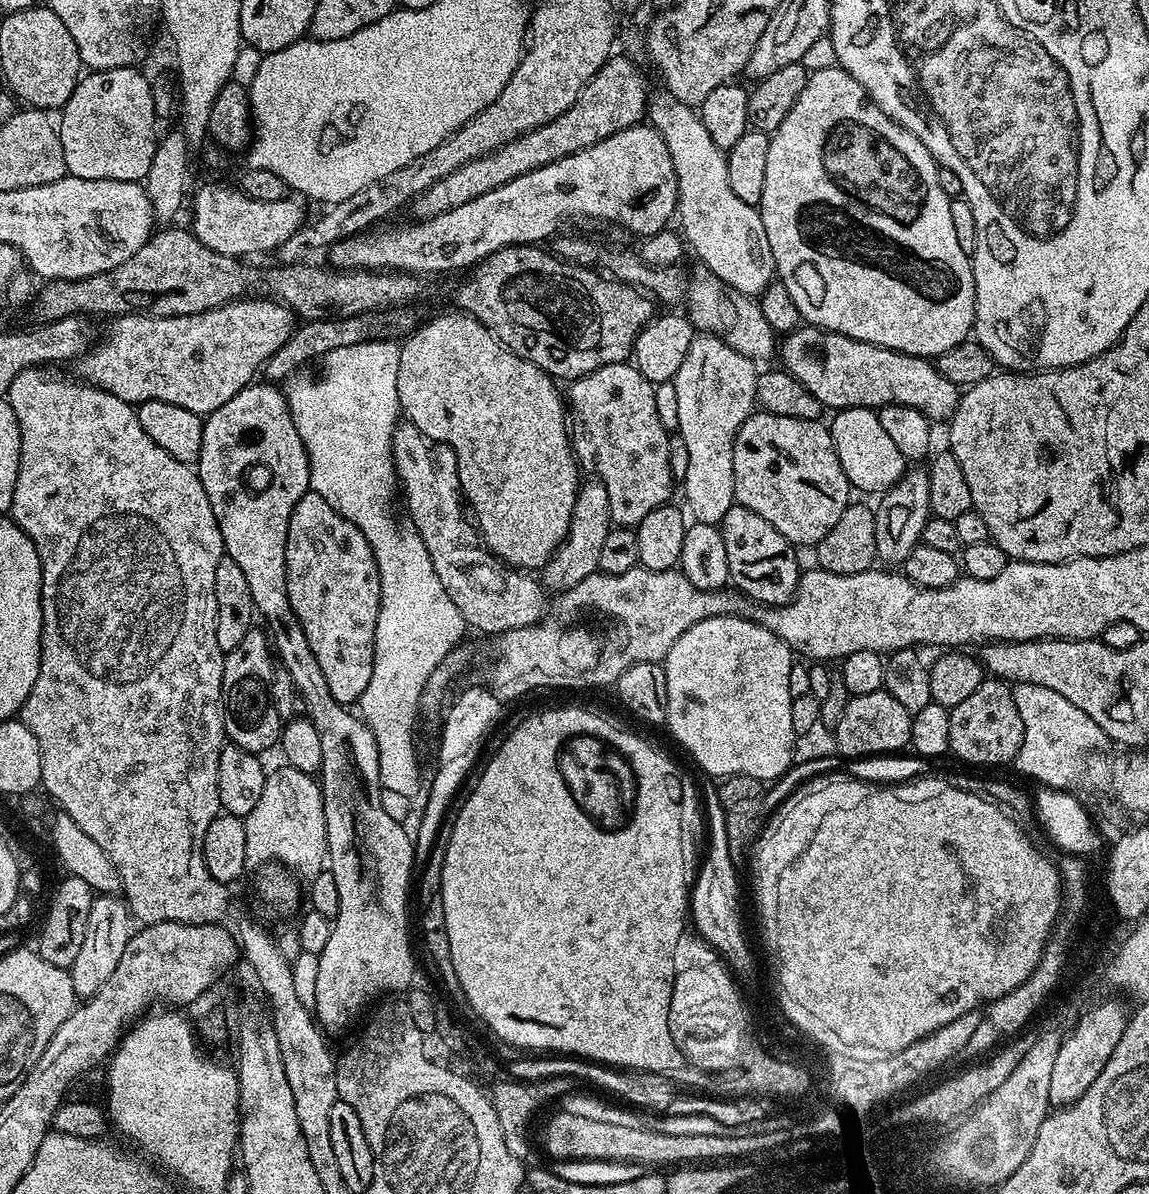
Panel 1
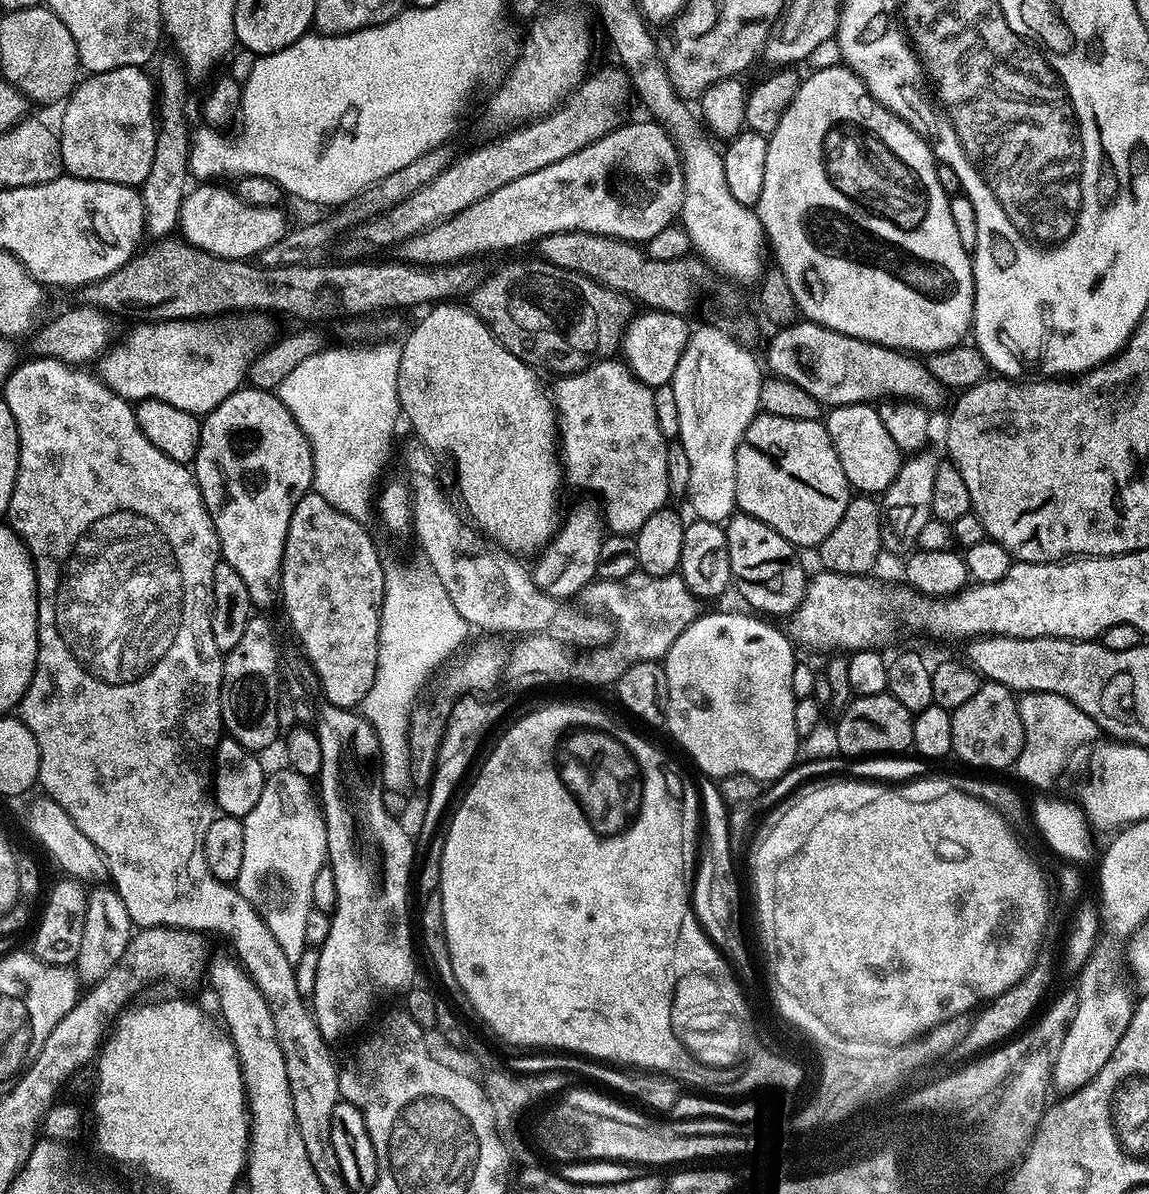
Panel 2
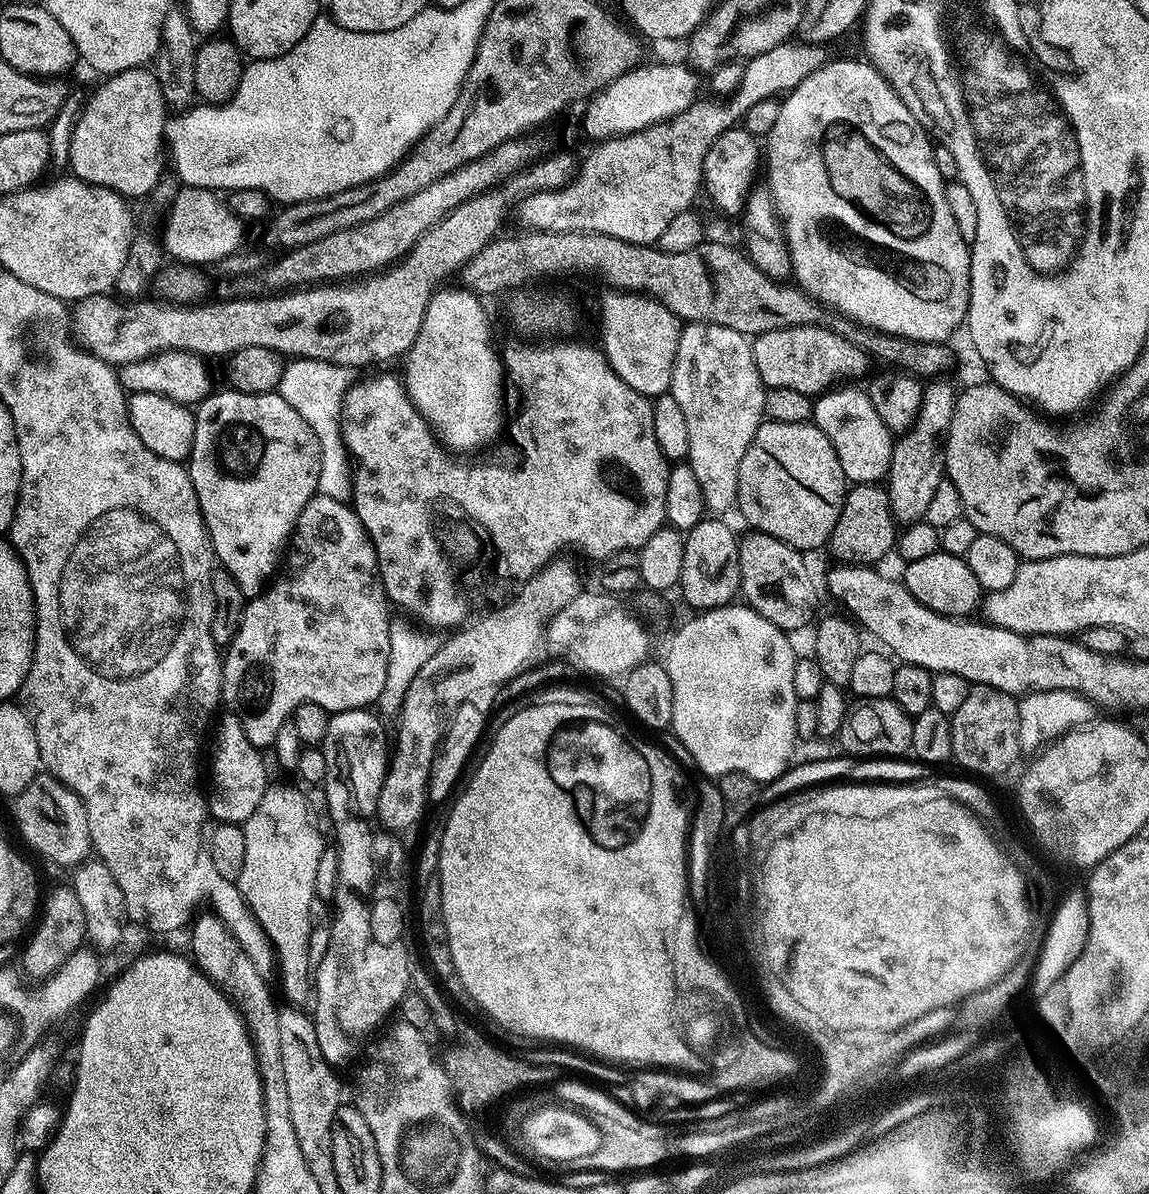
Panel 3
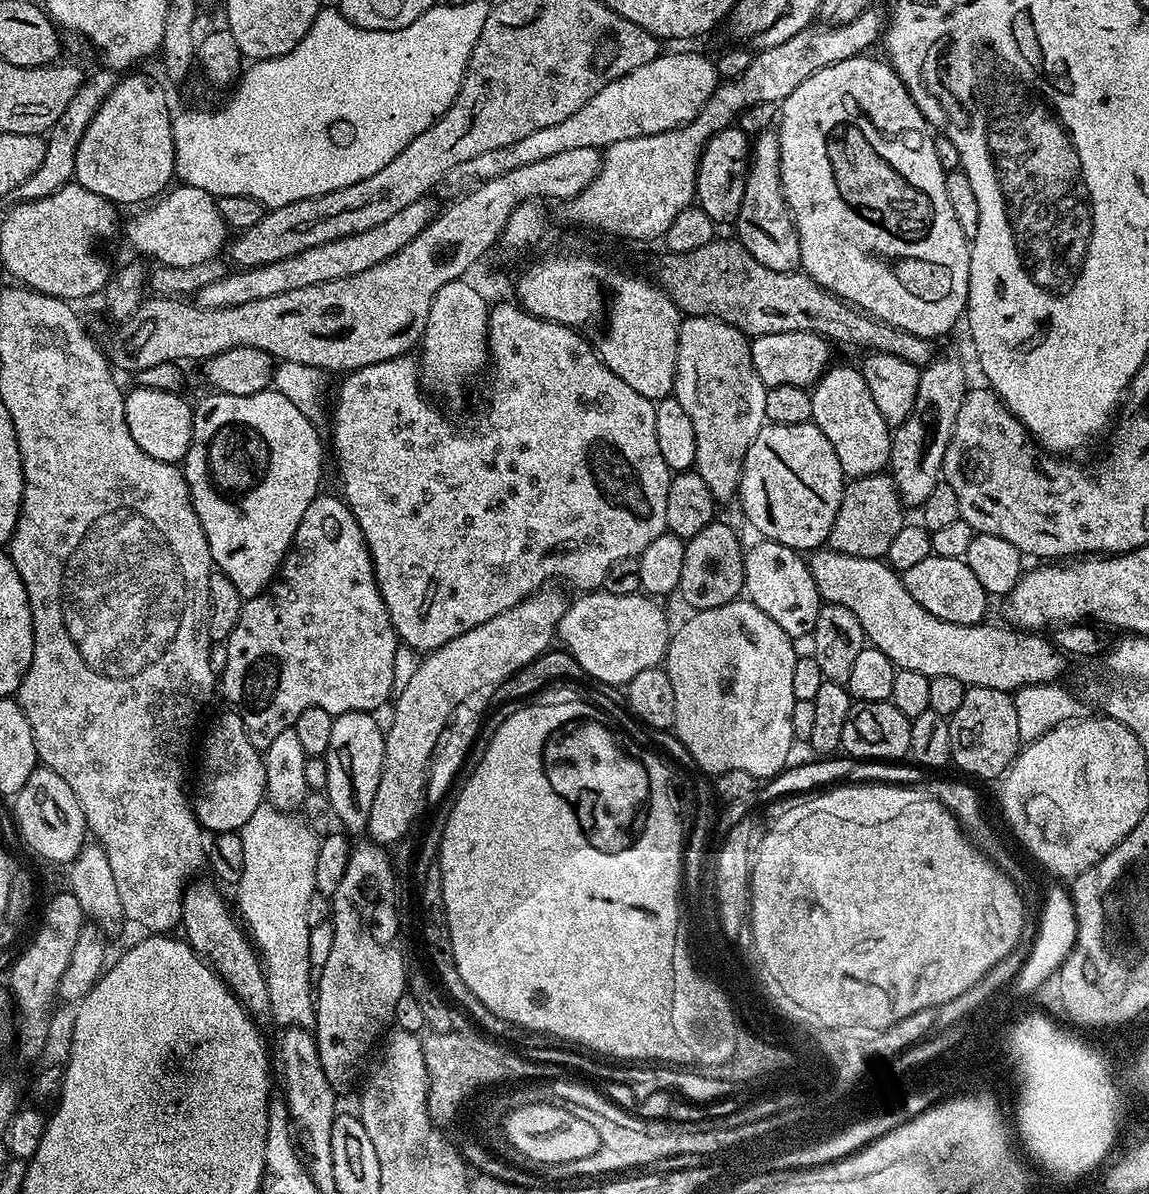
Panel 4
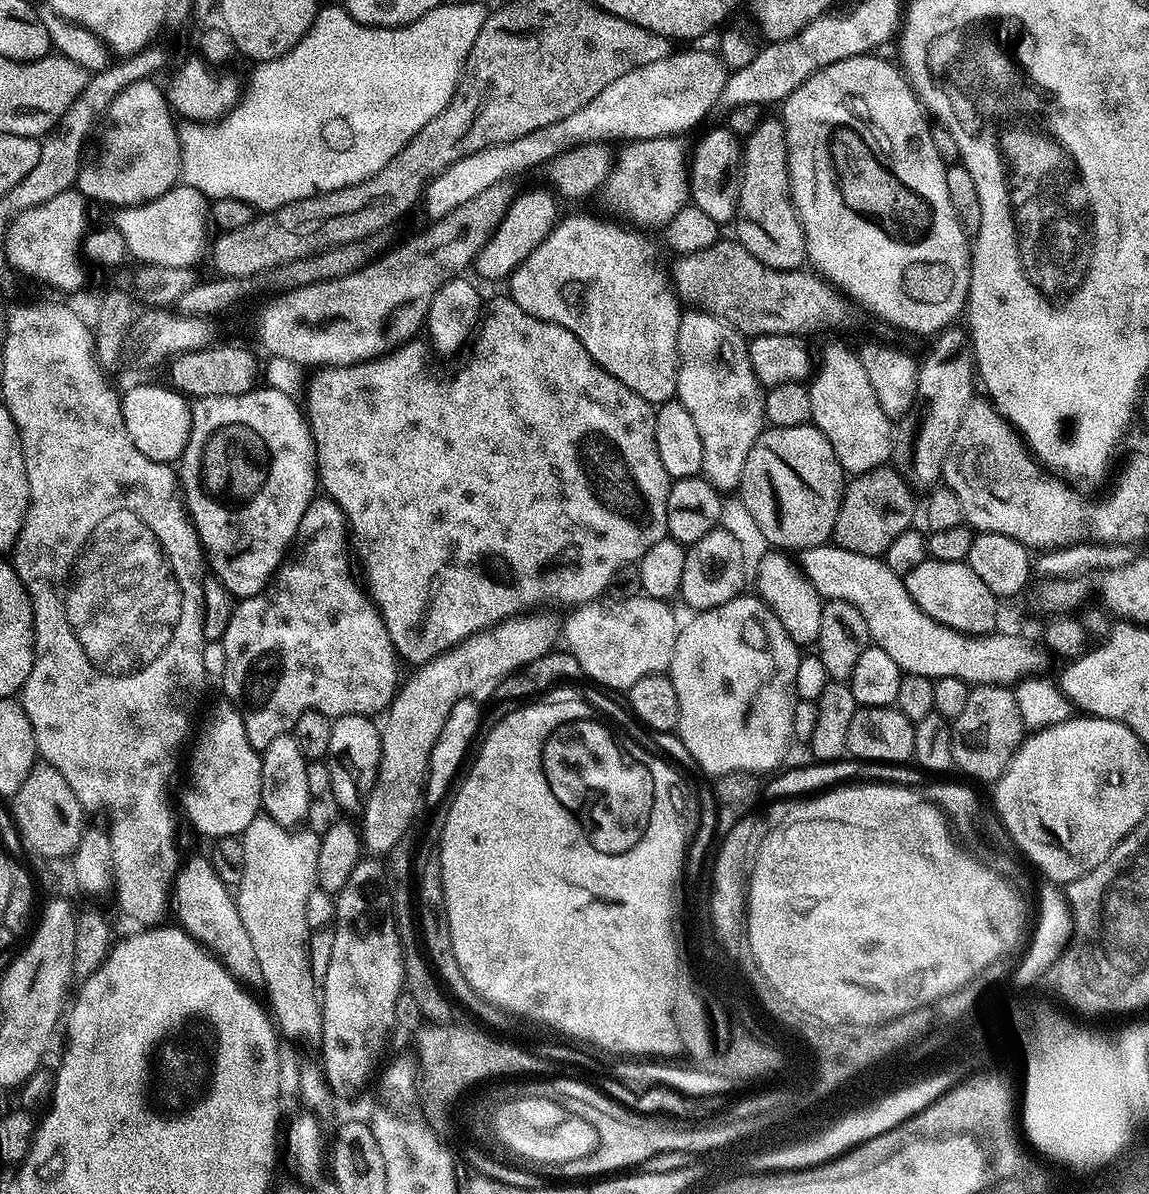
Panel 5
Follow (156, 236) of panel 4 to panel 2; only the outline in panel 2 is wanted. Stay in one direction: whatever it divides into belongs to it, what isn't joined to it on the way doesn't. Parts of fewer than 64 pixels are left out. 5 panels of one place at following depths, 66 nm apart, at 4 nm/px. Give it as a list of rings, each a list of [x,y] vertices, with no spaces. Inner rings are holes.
[[[204,182],[199,186],[193,187],[185,195],[180,211],[180,222],[178,232],[187,243],[193,248],[200,248],[203,252],[209,252],[211,256],[217,256],[223,260],[248,260],[255,256],[266,247],[274,245],[284,236],[286,225],[284,225],[283,211],[280,208],[254,208],[246,206],[236,197],[235,191],[228,192],[216,182]]]

